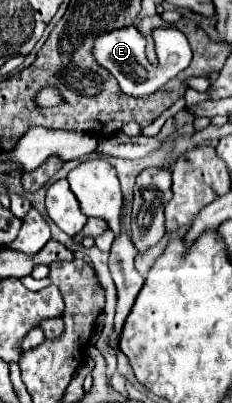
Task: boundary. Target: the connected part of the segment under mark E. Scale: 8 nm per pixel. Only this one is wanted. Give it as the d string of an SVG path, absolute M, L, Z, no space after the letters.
M123 27L123 29L107 31L107 33L101 33L97 37L95 59L97 59L97 63L101 63L105 69L109 69L113 73L113 77L119 81L119 87L125 95L147 97L169 81L169 77L161 77L157 73L157 69L147 61L145 47L147 47L147 41L135 27Z

